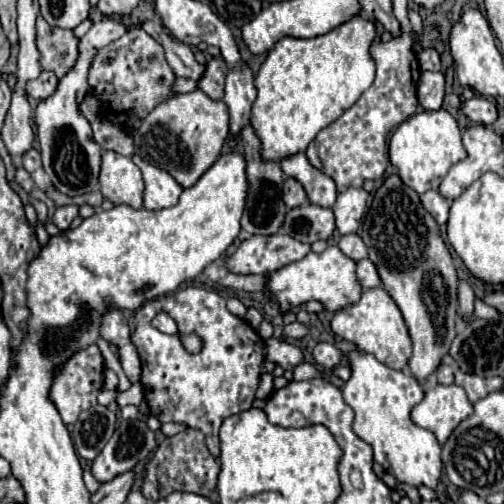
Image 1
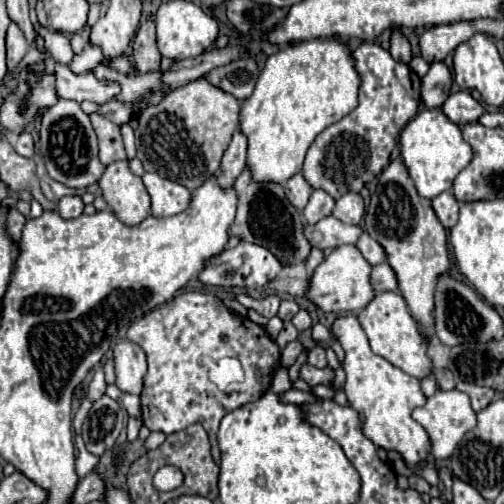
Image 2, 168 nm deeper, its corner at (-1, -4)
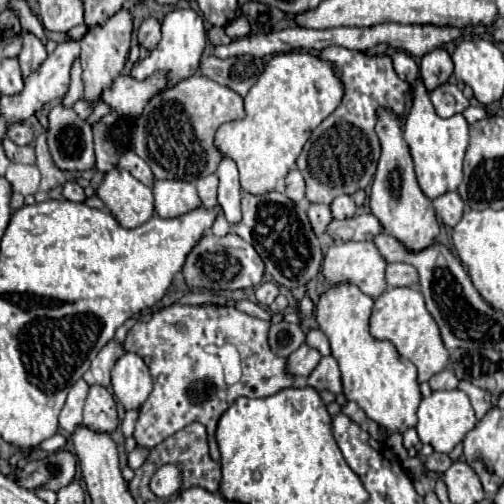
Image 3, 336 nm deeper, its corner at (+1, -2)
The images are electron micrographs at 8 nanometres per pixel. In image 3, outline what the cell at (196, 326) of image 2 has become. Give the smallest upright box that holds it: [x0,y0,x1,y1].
[124,303,294,461]

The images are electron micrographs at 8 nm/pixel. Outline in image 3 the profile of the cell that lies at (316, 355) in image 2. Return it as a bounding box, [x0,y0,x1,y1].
[286,343,320,377]

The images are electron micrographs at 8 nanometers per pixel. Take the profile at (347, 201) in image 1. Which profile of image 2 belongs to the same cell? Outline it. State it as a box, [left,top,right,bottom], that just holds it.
[332,191,364,225]

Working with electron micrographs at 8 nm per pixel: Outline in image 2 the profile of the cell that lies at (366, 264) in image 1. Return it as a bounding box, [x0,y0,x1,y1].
[370,263,398,293]

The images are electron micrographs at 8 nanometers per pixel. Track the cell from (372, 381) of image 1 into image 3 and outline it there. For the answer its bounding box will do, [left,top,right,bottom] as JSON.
[316,283,422,431]

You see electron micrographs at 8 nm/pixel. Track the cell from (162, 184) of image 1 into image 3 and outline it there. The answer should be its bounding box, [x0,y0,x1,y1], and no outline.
[154,181,202,219]

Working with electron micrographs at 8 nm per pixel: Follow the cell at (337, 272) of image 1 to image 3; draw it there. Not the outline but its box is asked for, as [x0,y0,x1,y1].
[322,241,386,299]

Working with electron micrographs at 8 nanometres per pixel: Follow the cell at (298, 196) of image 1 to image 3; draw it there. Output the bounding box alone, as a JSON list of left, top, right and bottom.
[286,169,304,203]

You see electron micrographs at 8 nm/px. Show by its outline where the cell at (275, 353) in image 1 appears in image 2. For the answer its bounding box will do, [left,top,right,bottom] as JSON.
[300,363,334,385]

